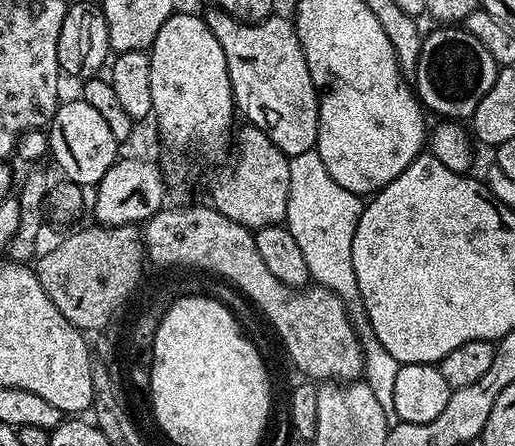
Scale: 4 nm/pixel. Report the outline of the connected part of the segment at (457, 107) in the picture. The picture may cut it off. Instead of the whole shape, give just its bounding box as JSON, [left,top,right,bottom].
[413,28,499,121]

